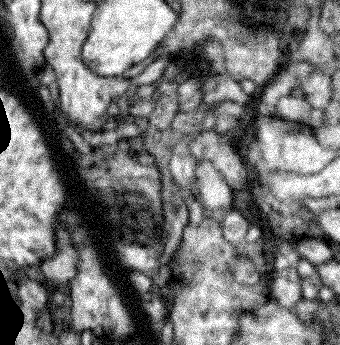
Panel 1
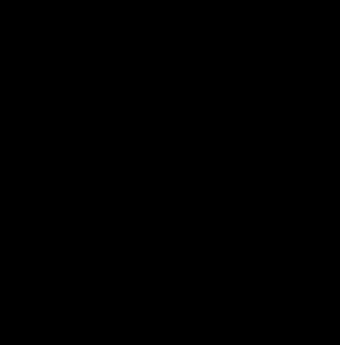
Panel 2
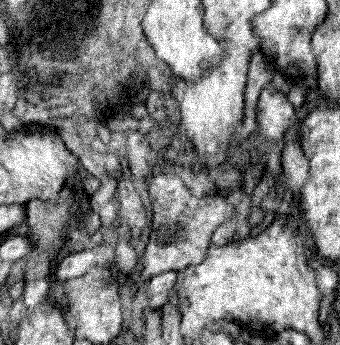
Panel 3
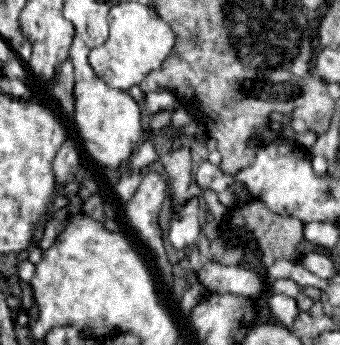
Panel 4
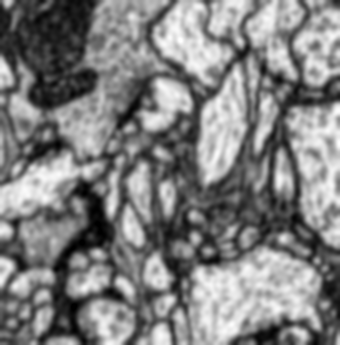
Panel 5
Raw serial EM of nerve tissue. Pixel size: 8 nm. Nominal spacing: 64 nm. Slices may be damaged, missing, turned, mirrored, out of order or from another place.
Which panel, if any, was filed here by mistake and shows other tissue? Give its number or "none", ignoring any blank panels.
none

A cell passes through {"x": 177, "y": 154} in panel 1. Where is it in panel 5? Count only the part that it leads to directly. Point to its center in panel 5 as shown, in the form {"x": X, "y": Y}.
{"x": 132, "y": 233}

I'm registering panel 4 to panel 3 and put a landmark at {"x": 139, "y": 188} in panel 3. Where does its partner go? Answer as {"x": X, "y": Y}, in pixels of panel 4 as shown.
{"x": 179, "y": 194}

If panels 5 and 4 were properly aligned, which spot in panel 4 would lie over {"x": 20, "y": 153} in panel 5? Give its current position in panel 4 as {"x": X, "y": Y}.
{"x": 317, "y": 151}

